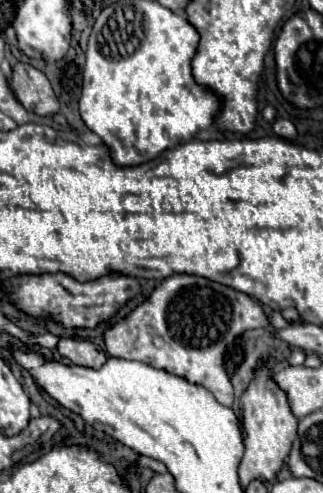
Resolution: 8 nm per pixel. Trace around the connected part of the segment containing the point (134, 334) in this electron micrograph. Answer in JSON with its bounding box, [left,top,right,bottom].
[104,274,268,406]

